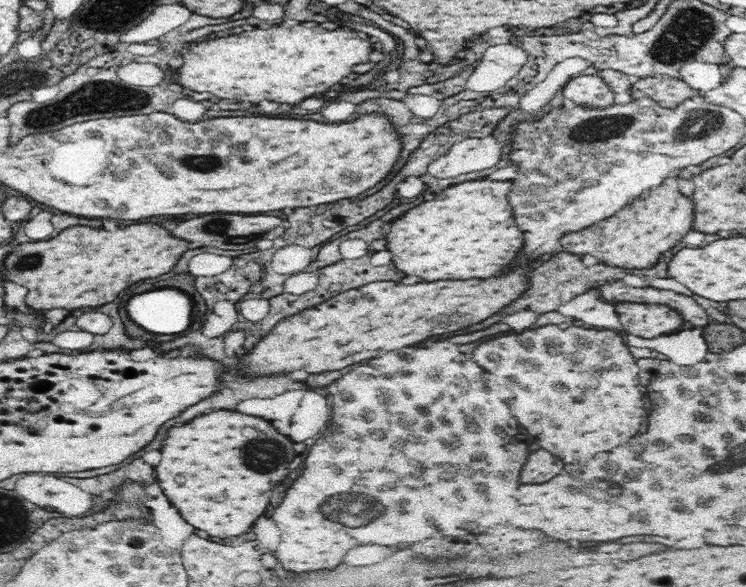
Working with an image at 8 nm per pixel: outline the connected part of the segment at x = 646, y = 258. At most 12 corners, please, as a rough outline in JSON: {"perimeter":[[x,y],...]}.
{"perimeter":[[670,177],[616,216],[564,234],[566,252],[652,268],[692,230]]}

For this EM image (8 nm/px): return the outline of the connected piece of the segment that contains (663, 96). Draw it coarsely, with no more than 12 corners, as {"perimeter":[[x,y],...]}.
{"perimeter":[[639,78],[628,92],[666,107],[700,96],[682,79]]}

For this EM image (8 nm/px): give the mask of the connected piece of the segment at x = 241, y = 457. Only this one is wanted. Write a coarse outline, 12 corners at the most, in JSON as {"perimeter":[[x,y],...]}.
{"perimeter":[[214,410],[170,430],[160,486],[186,522],[240,536],[296,456],[272,422]]}

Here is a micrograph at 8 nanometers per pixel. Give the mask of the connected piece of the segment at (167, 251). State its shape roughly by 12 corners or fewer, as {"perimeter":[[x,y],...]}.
{"perimeter":[[146,222],[16,245],[38,310],[96,308],[190,250]]}

